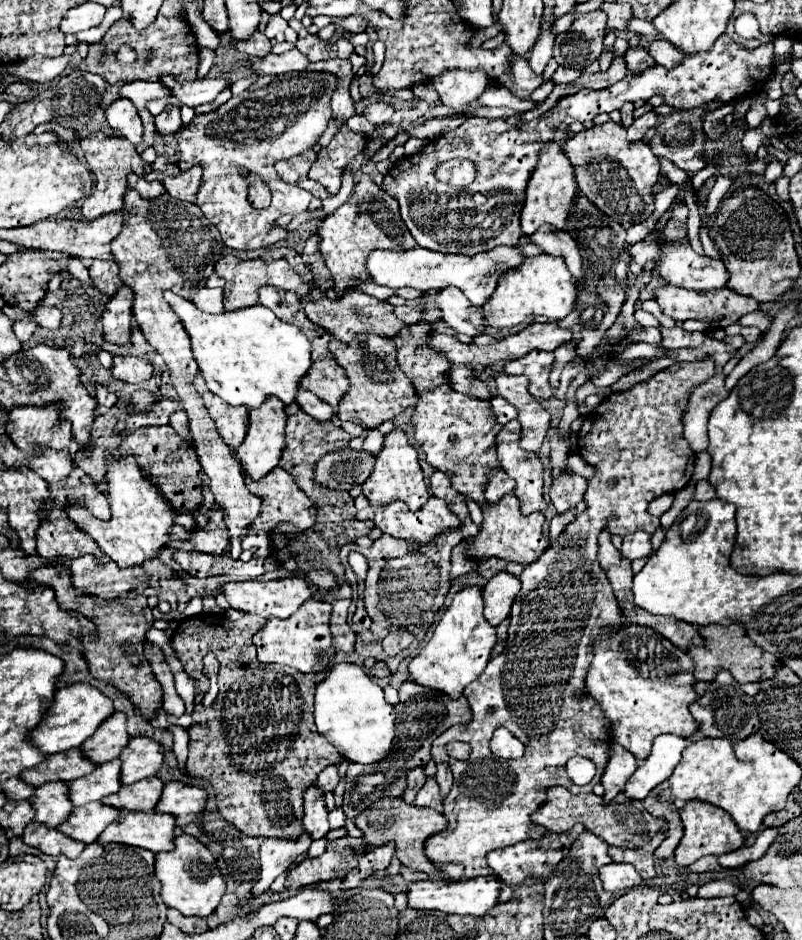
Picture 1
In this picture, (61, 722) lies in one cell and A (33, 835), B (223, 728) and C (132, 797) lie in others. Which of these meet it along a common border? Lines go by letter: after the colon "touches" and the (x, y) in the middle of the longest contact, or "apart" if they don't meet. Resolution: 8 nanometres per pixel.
A: apart
B: apart
C: apart

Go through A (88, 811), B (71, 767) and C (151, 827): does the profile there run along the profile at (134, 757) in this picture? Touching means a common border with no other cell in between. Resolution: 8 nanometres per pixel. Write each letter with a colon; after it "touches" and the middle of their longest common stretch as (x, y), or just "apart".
A: apart
B: apart
C: apart

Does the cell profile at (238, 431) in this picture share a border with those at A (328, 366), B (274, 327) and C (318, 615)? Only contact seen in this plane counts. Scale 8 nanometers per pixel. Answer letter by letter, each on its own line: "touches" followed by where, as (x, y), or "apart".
A: apart
B: touches (220, 396)
C: apart

